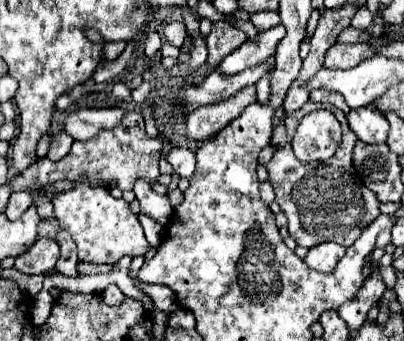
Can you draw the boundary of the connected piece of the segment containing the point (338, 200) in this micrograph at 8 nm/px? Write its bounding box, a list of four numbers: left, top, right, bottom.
[267,101,379,247]

